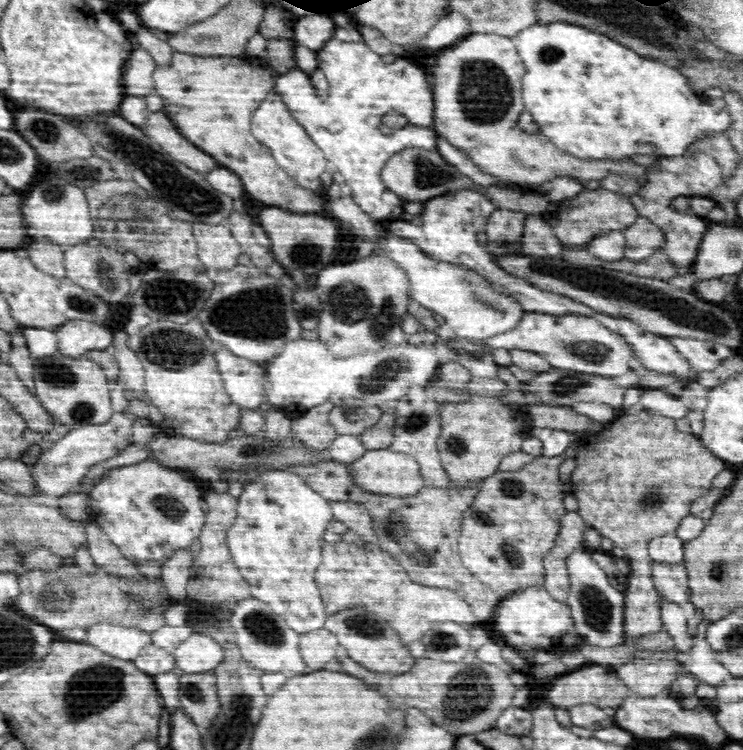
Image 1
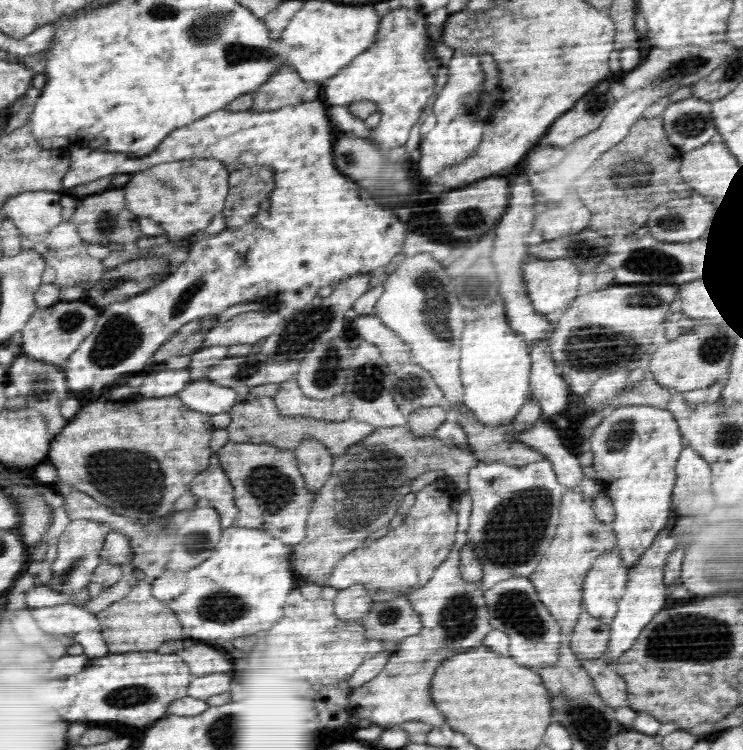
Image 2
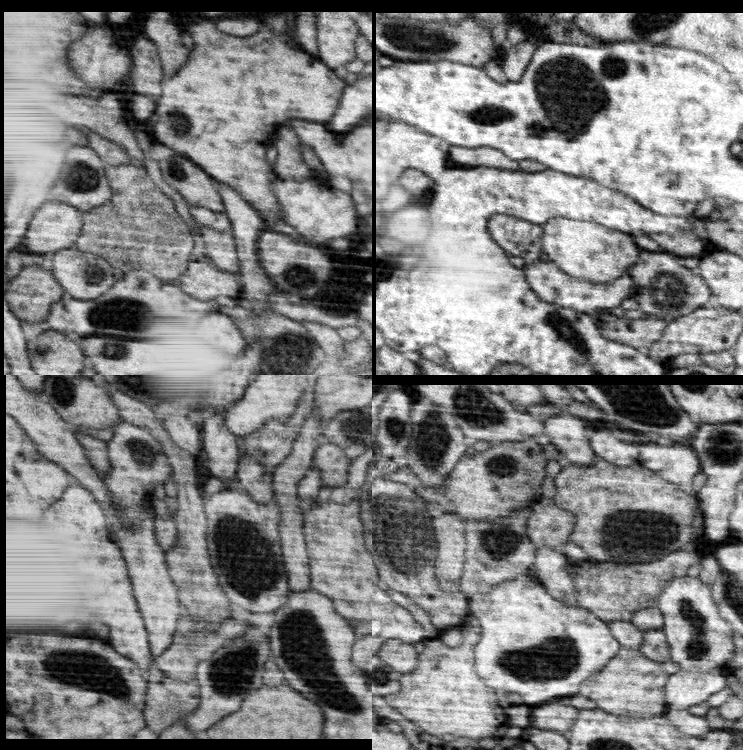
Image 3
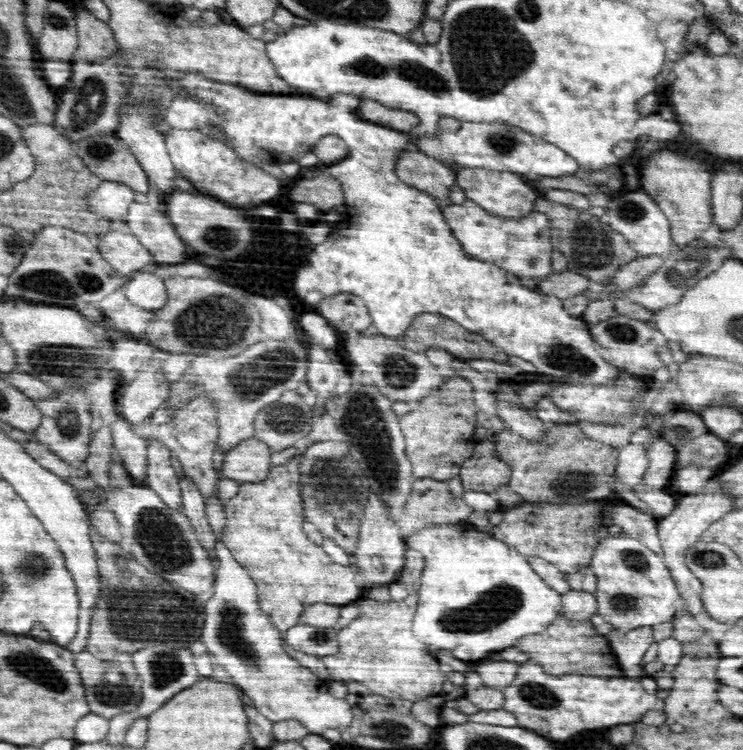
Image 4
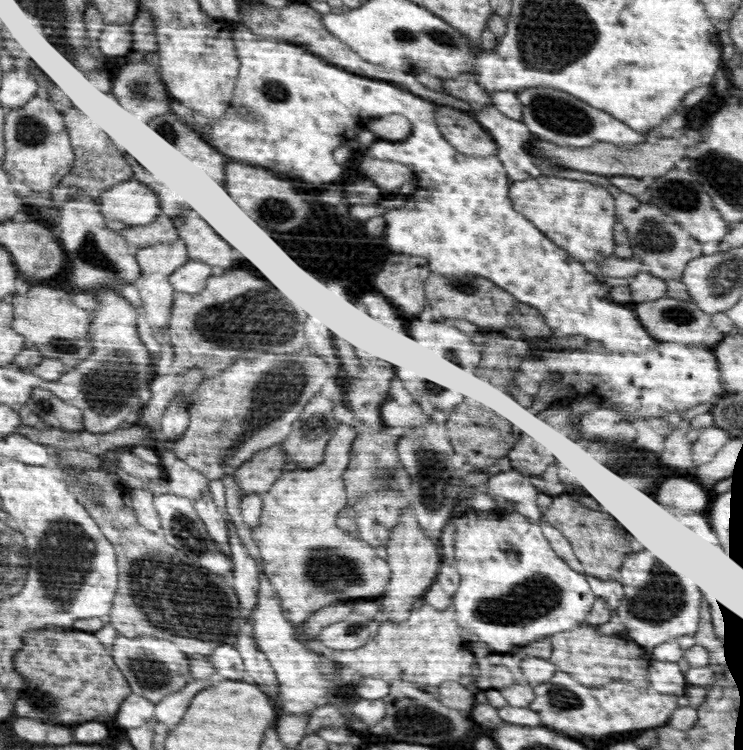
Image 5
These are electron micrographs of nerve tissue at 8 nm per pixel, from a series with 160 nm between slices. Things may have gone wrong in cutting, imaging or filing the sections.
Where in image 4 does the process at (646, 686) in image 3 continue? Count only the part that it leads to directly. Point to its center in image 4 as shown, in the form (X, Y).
(568, 647)

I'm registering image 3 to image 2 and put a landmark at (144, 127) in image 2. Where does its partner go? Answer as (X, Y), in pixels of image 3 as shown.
(629, 188)

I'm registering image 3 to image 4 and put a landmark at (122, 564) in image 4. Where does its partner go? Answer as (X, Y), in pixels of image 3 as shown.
(191, 576)

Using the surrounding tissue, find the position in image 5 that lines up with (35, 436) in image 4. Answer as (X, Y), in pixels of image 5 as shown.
(72, 425)

